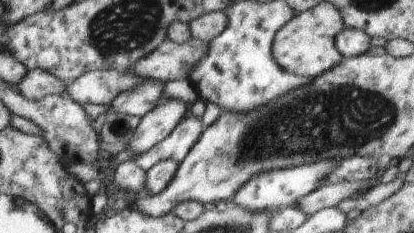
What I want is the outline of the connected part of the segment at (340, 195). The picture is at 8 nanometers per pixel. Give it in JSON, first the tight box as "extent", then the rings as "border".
{"extent":[296,181,368,217],"border":[[[361,181],[327,184],[310,192],[310,194],[306,194],[306,196],[302,196],[300,200],[296,200],[296,206],[302,214],[309,217],[319,210],[338,206],[346,198],[353,198],[354,194],[364,190],[368,185]]]}

